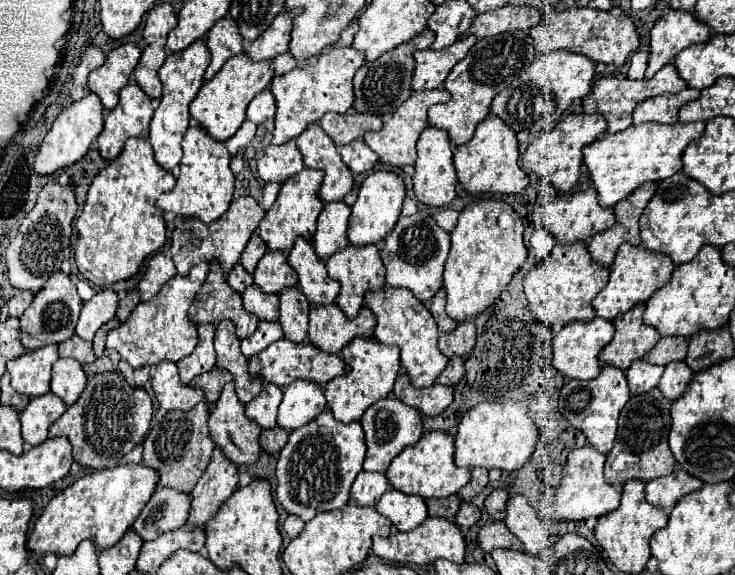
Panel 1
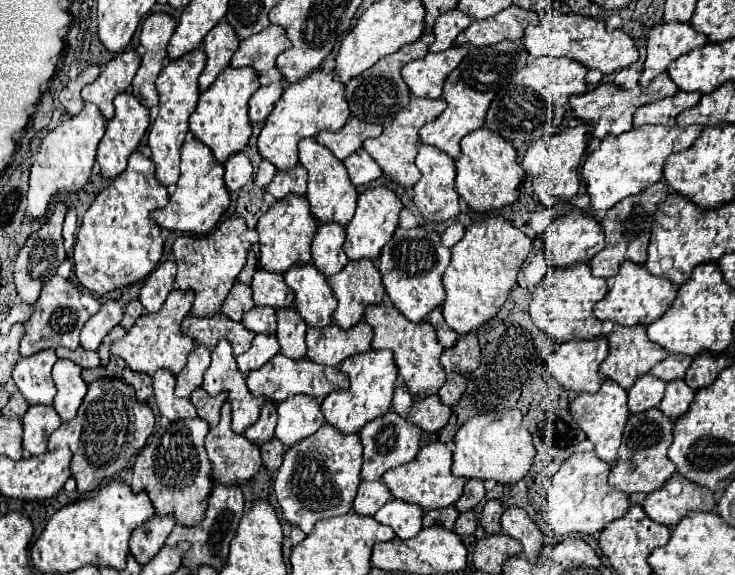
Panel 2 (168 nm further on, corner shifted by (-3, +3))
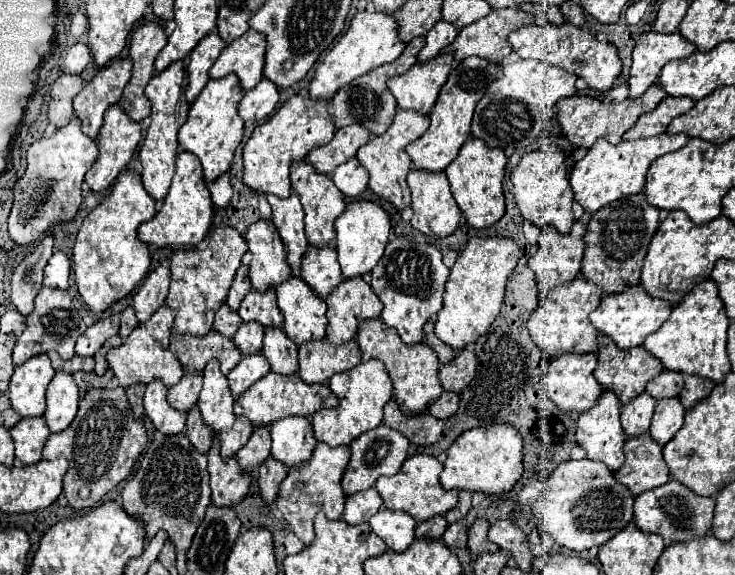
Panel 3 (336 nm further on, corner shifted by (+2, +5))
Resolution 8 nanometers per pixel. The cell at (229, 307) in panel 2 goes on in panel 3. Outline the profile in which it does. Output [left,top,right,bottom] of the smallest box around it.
[214,305,242,339]

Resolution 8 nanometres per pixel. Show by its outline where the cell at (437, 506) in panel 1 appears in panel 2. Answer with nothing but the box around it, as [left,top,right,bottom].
[423,505,459,529]

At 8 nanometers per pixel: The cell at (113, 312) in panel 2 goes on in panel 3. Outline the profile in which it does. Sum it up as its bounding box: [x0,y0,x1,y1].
[76,315,120,357]

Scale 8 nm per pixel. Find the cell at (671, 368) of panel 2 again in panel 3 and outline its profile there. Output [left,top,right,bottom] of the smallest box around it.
[646,371,684,401]

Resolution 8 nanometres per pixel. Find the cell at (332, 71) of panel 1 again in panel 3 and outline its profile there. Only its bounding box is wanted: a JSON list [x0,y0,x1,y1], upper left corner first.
[244,95,334,199]

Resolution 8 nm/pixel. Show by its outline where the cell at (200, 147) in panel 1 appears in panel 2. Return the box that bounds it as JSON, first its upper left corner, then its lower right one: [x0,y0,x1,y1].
[151,137,231,235]

